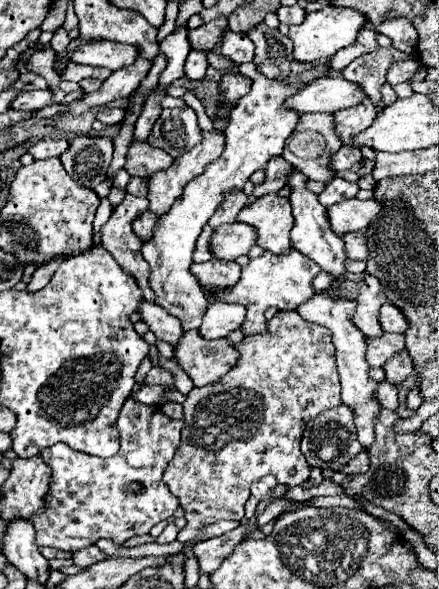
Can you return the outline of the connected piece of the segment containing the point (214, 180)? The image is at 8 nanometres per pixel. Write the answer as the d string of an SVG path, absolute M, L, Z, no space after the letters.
M240 64L238 66L242 74L250 76L254 80L250 94L242 96L236 106L230 112L230 122L224 130L226 142L222 156L208 164L204 174L200 174L196 180L192 180L184 188L184 196L172 208L168 214L164 214L152 232L152 240L148 244L142 244L140 252L144 260L150 264L150 274L148 274L148 284L156 292L156 304L160 304L168 314L176 316L182 324L184 330L200 328L202 316L208 308L208 300L200 288L198 278L190 272L192 264L192 252L196 246L196 240L210 220L210 216L216 212L222 192L232 190L232 188L242 188L244 182L260 168L266 168L268 160L274 156L280 156L284 150L286 138L292 134L292 130L298 124L298 114L292 110L282 108L284 100L292 96L300 84L282 84L278 80L270 80L262 76L256 70L256 64Z

